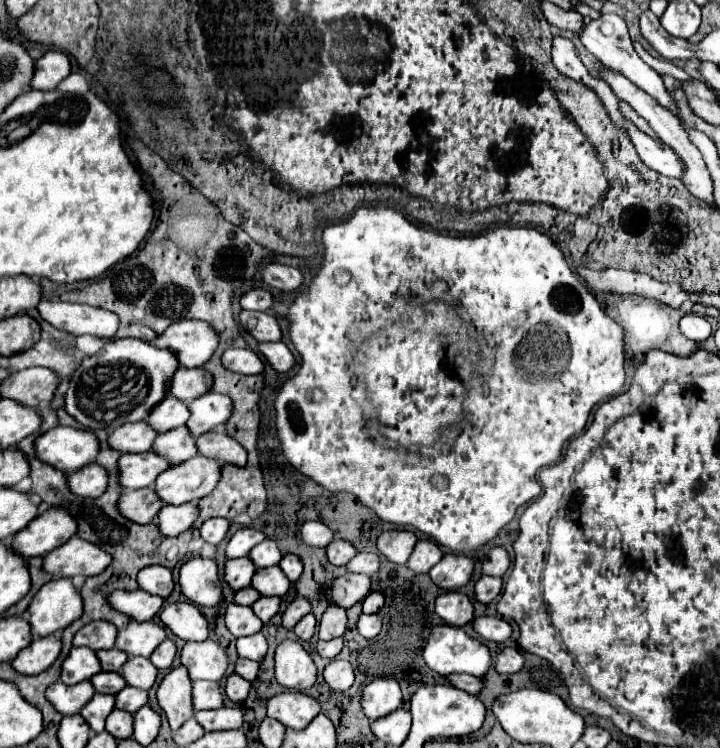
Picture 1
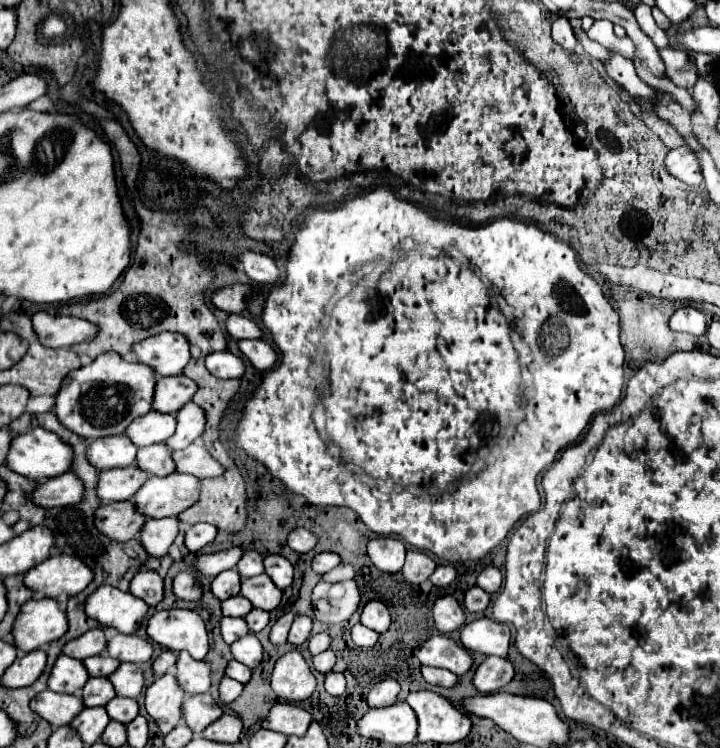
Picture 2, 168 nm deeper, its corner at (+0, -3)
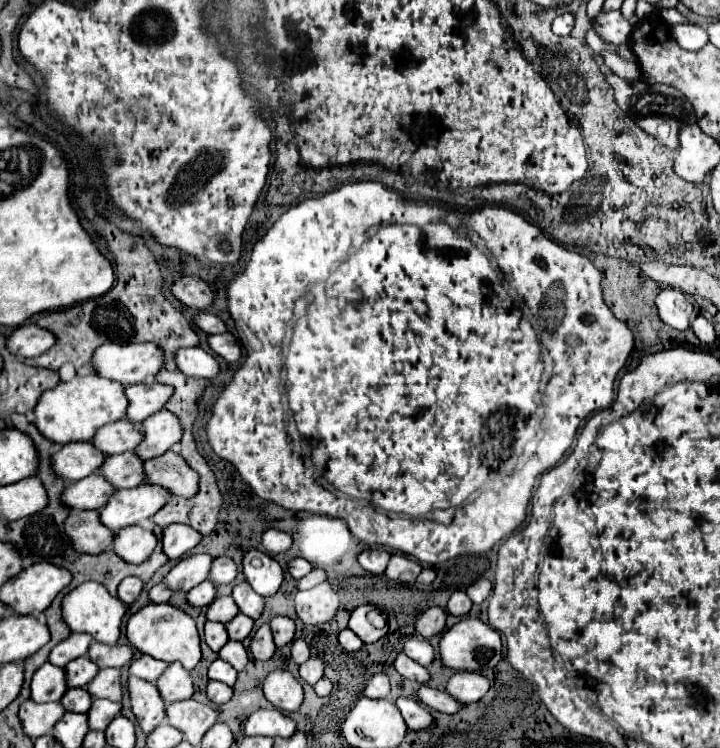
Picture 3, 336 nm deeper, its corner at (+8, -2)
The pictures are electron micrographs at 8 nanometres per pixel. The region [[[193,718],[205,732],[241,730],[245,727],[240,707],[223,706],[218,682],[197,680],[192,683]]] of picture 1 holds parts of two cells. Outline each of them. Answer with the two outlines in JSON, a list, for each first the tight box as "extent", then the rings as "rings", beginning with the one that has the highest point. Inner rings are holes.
[{"extent":[192,680,223,712],"rings":[[[197,680],[192,683],[192,707],[194,712],[223,707],[223,697],[218,682]]]},{"extent":[193,707,245,732],"rings":[[[219,707],[218,709],[195,712],[193,718],[202,725],[205,732],[241,730],[245,727],[244,713],[240,707]]]}]

